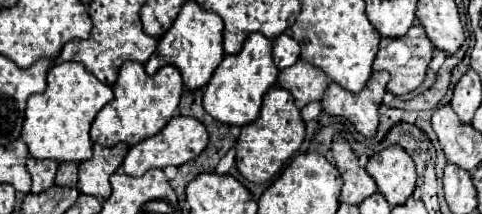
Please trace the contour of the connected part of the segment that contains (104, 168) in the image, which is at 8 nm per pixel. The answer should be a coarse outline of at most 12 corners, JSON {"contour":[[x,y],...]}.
{"contour":[[93,144],[79,164],[77,190],[107,198],[109,176],[121,166],[127,144]]}

